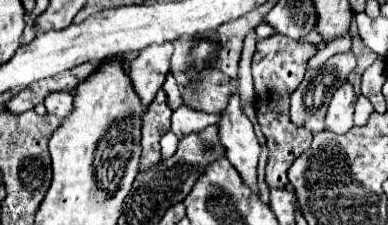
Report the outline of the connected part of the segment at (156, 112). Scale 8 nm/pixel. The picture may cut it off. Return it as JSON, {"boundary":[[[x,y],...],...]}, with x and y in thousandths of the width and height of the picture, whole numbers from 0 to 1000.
{"boundary":[[[412,396],[392,476],[366,511],[366,707],[361,769],[376,769],[392,733],[412,716],[412,618],[438,573],[443,484],[433,476],[433,431]]]}

